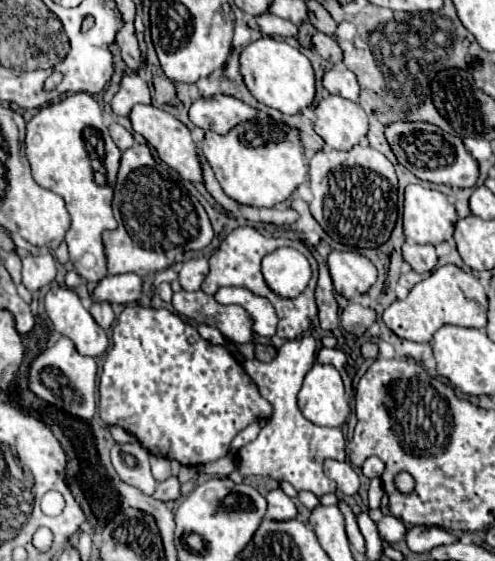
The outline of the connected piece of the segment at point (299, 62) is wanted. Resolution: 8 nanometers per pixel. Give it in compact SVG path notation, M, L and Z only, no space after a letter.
M263 36L257 42L251 42L241 52L241 74L245 78L247 88L257 98L257 102L281 110L283 114L297 114L309 108L315 100L315 72L307 56L303 56L297 48L289 46L283 40L275 40L271 36Z

